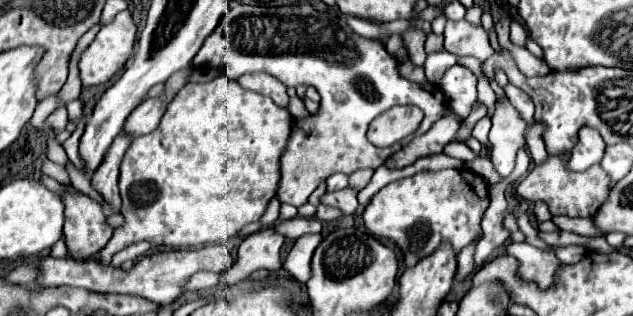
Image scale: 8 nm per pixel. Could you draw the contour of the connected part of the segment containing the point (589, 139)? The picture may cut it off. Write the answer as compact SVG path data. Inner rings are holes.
M582 129L580 141L572 149L572 157L568 163L570 171L586 171L588 167L602 161L602 155L606 151L606 143L602 135L594 129Z

